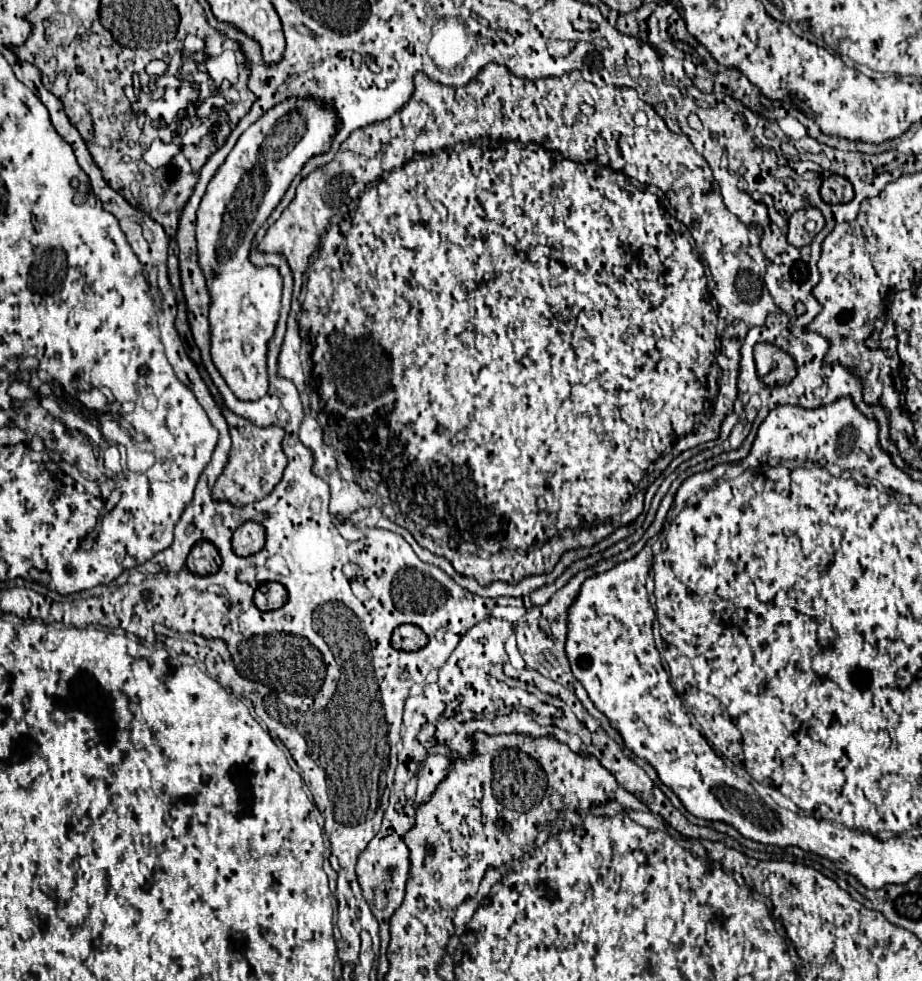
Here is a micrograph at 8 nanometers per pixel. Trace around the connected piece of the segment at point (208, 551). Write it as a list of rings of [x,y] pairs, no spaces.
[[[199,541],[187,557],[187,567],[195,575],[215,573],[221,567],[221,557],[217,547],[211,541]]]

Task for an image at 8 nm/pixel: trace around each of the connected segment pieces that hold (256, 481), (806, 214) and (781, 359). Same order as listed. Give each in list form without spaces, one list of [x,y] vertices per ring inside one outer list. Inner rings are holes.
[[[199,365],[205,381],[211,385],[211,393],[215,397],[215,401],[219,403],[227,423],[229,423],[229,431],[231,431],[231,439],[233,439],[233,447],[231,447],[231,453],[229,453],[229,461],[223,469],[223,473],[217,477],[215,481],[215,487],[213,487],[213,499],[215,501],[227,501],[227,503],[233,503],[237,507],[243,507],[243,505],[249,505],[253,501],[259,501],[263,499],[279,481],[281,481],[281,475],[287,467],[287,457],[281,449],[281,441],[283,441],[283,435],[285,431],[281,427],[257,427],[253,425],[251,421],[231,413],[217,387],[211,383],[207,371],[203,369],[203,365]]]
[[[815,207],[799,209],[789,219],[789,235],[787,235],[787,239],[795,247],[805,247],[805,245],[809,245],[813,241],[815,233],[819,233],[823,229],[823,225],[825,225],[825,219],[823,219],[823,215],[821,215],[819,209],[815,209]],[[807,221],[815,221],[817,223],[815,231],[811,231],[811,233],[805,231],[805,223]]]
[[[757,343],[753,349],[759,379],[765,385],[785,385],[795,377],[795,361],[787,351],[773,343]]]

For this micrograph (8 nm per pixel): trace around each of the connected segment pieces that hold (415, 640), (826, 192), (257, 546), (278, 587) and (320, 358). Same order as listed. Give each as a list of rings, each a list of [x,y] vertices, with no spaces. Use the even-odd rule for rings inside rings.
[[[399,625],[393,631],[391,645],[401,651],[417,651],[429,643],[429,637],[417,625]]]
[[[831,175],[821,185],[821,199],[825,203],[847,203],[853,199],[853,185],[841,175]]]
[[[247,521],[233,535],[235,555],[241,555],[241,557],[255,555],[257,551],[263,549],[263,545],[265,545],[265,527],[261,523]]]
[[[263,583],[255,591],[255,605],[261,611],[273,611],[287,603],[287,589],[281,583]]]
[[[491,63],[491,65],[485,65],[485,67],[483,67],[483,69],[481,69],[481,73],[479,73],[479,75],[477,75],[477,77],[475,77],[475,79],[473,79],[473,81],[469,81],[469,83],[467,83],[467,85],[463,85],[463,87],[449,87],[449,85],[441,85],[441,83],[437,83],[437,81],[431,81],[431,79],[429,79],[429,77],[427,77],[427,75],[425,75],[425,73],[417,73],[417,75],[415,75],[415,93],[413,93],[413,97],[411,97],[411,99],[409,99],[409,103],[407,103],[407,105],[405,105],[405,107],[403,107],[403,109],[401,109],[401,113],[397,113],[397,115],[395,115],[395,117],[391,117],[391,119],[389,119],[389,121],[383,121],[383,123],[375,123],[375,125],[369,125],[369,127],[365,127],[365,129],[357,129],[357,131],[353,131],[353,133],[351,133],[351,135],[349,135],[349,139],[347,139],[347,141],[345,141],[345,143],[343,143],[343,145],[341,145],[341,149],[339,149],[339,153],[337,153],[337,155],[335,155],[335,159],[333,159],[333,161],[331,161],[331,165],[327,165],[327,167],[321,167],[321,169],[317,169],[317,171],[313,171],[313,173],[311,173],[311,175],[309,175],[309,177],[305,177],[305,179],[303,179],[303,181],[301,181],[301,183],[299,183],[299,187],[297,187],[297,193],[295,193],[295,199],[293,199],[293,201],[291,201],[291,203],[289,203],[289,207],[287,207],[287,209],[285,209],[285,211],[283,211],[283,213],[281,213],[281,217],[279,217],[279,219],[277,219],[277,221],[275,221],[275,223],[273,223],[273,225],[271,225],[271,227],[269,227],[269,231],[267,231],[267,233],[265,233],[265,237],[263,237],[263,241],[261,241],[261,243],[259,243],[259,249],[261,249],[261,251],[269,251],[269,253],[283,253],[283,255],[285,255],[285,257],[287,257],[287,263],[289,263],[289,267],[291,267],[291,271],[293,271],[293,275],[295,275],[295,281],[303,281],[303,277],[305,277],[305,273],[307,273],[307,275],[309,275],[309,283],[307,283],[307,291],[305,291],[305,293],[303,293],[303,291],[299,291],[299,293],[301,293],[301,295],[299,295],[299,297],[295,297],[295,299],[293,299],[293,309],[291,309],[291,315],[289,315],[289,321],[287,321],[287,333],[285,333],[285,341],[283,341],[283,347],[281,347],[281,353],[279,353],[279,371],[277,371],[277,373],[279,373],[279,377],[285,377],[285,379],[291,379],[291,381],[293,381],[293,383],[295,383],[295,387],[297,387],[297,389],[299,389],[299,393],[301,393],[301,399],[303,399],[303,403],[305,403],[305,405],[307,405],[307,403],[309,403],[309,405],[307,405],[307,409],[309,409],[309,411],[307,411],[307,413],[309,413],[309,415],[313,415],[313,417],[315,417],[315,419],[323,419],[323,421],[319,421],[319,427],[315,427],[315,425],[311,425],[311,427],[309,427],[309,425],[305,425],[305,427],[301,427],[301,437],[303,437],[303,435],[305,435],[305,433],[307,433],[307,439],[309,439],[309,441],[307,441],[307,445],[309,445],[309,447],[311,447],[311,449],[315,449],[315,451],[317,451],[317,453],[315,453],[315,455],[317,455],[317,457],[315,457],[315,465],[313,465],[313,473],[315,473],[315,475],[319,475],[319,477],[321,477],[321,479],[323,479],[323,481],[327,481],[327,485],[329,485],[329,487],[331,487],[331,505],[329,505],[329,511],[331,511],[331,513],[333,513],[333,515],[337,515],[337,517],[339,517],[339,519],[347,519],[347,517],[349,517],[349,515],[351,515],[351,513],[353,513],[353,511],[357,511],[357,509],[361,509],[361,507],[377,507],[377,505],[383,505],[383,515],[385,515],[385,517],[389,517],[389,519],[391,519],[391,521],[395,521],[395,523],[399,523],[399,525],[401,525],[401,527],[405,527],[405,529],[409,529],[409,531],[411,531],[411,535],[413,535],[413,537],[415,537],[415,541],[417,541],[417,543],[419,543],[419,545],[421,545],[421,547],[425,547],[425,549],[429,549],[429,551],[431,551],[431,553],[435,553],[435,555],[441,555],[441,557],[445,557],[445,559],[447,559],[447,561],[451,561],[451,565],[453,565],[453,567],[455,567],[455,571],[457,571],[457,573],[461,573],[461,575],[467,575],[467,577],[475,577],[475,579],[477,579],[477,583],[479,583],[479,585],[489,585],[489,583],[493,583],[493,581],[507,581],[507,583],[519,583],[519,581],[521,581],[521,579],[525,579],[525,577],[529,577],[529,575],[539,575],[539,573],[549,573],[549,571],[551,571],[551,569],[553,569],[553,567],[555,567],[555,563],[557,563],[557,561],[559,561],[559,557],[561,557],[561,555],[563,555],[563,553],[565,553],[565,551],[567,551],[567,549],[575,549],[575,547],[589,547],[589,545],[593,545],[593,543],[597,543],[597,541],[601,541],[601,539],[605,539],[605,537],[607,537],[607,535],[609,535],[609,533],[611,533],[611,531],[613,531],[613,529],[617,529],[617,527],[621,527],[621,525],[627,525],[627,524],[630,524],[630,523],[631,523],[631,522],[634,522],[634,521],[635,521],[635,520],[636,520],[636,519],[637,519],[637,517],[638,517],[638,516],[639,516],[639,515],[640,515],[640,514],[641,514],[641,513],[642,513],[642,512],[643,512],[643,506],[644,506],[644,503],[643,503],[643,501],[644,501],[644,494],[635,494],[635,489],[637,489],[637,485],[639,485],[639,481],[641,481],[641,479],[643,479],[643,477],[645,477],[645,473],[647,473],[647,469],[649,469],[649,465],[653,465],[653,463],[654,463],[654,471],[653,471],[653,473],[652,473],[652,474],[650,474],[650,475],[648,475],[648,476],[646,476],[646,480],[647,480],[647,483],[648,483],[648,484],[651,484],[651,483],[652,483],[652,482],[653,482],[653,481],[654,481],[654,480],[655,480],[655,479],[656,479],[656,478],[657,478],[657,477],[659,477],[659,476],[660,476],[660,475],[661,475],[661,474],[662,474],[662,473],[663,473],[663,472],[664,472],[664,470],[665,470],[665,469],[666,469],[666,468],[667,468],[667,467],[668,467],[668,465],[669,465],[669,464],[670,464],[670,462],[671,462],[671,461],[672,461],[672,460],[673,460],[673,459],[674,459],[674,458],[676,458],[676,457],[677,457],[677,456],[679,456],[679,455],[680,455],[680,454],[681,454],[681,453],[682,453],[682,452],[684,452],[684,451],[686,451],[686,450],[688,450],[688,449],[691,449],[691,448],[693,448],[693,447],[696,447],[696,446],[697,446],[697,445],[699,445],[699,444],[701,444],[701,443],[704,443],[704,442],[706,442],[706,441],[708,441],[708,440],[715,440],[715,439],[717,439],[717,438],[718,438],[718,437],[719,437],[719,427],[721,427],[721,421],[723,421],[723,419],[725,419],[725,417],[727,417],[727,415],[729,415],[729,413],[731,413],[731,411],[733,411],[733,401],[735,401],[735,399],[737,399],[737,377],[739,377],[739,349],[741,349],[741,345],[743,345],[743,341],[741,341],[741,337],[725,337],[725,345],[721,345],[721,353],[719,353],[719,355],[717,355],[717,361],[697,361],[697,357],[715,357],[715,353],[717,353],[717,347],[715,347],[715,339],[717,339],[717,331],[715,331],[715,325],[717,325],[717,311],[715,311],[715,309],[713,309],[713,305],[711,305],[711,295],[709,295],[709,289],[707,289],[707,277],[705,277],[705,267],[703,267],[703,265],[701,265],[701,261],[699,261],[699,257],[697,257],[697,253],[695,253],[695,251],[693,251],[693,247],[691,247],[691,243],[689,243],[689,231],[691,231],[691,235],[693,235],[693,239],[695,239],[695,243],[697,243],[697,251],[703,251],[703,253],[701,253],[701,257],[703,257],[703,259],[705,259],[705,263],[707,263],[707,267],[709,267],[709,271],[711,271],[711,275],[713,275],[713,281],[715,281],[715,287],[713,287],[713,289],[711,289],[711,293],[713,293],[713,297],[715,297],[715,299],[717,299],[717,303],[719,303],[719,311],[721,311],[721,313],[725,313],[725,319],[727,319],[727,325],[729,325],[729,327],[727,327],[727,329],[731,329],[731,331],[749,331],[749,329],[751,329],[751,327],[755,327],[755,325],[763,325],[763,323],[765,323],[765,319],[767,319],[767,315],[769,315],[769,313],[775,313],[775,311],[779,311],[779,309],[777,309],[777,305],[775,305],[775,303],[773,303],[773,297],[771,297],[771,295],[769,295],[769,291],[767,291],[767,287],[765,287],[765,281],[763,281],[763,277],[765,277],[765,267],[767,267],[767,259],[765,259],[765,255],[763,255],[763,253],[761,253],[761,249],[759,249],[759,239],[761,239],[761,229],[759,229],[759,225],[745,225],[745,223],[741,223],[741,221],[739,221],[739,217],[737,217],[737,215],[733,215],[733,213],[729,213],[729,211],[727,211],[727,207],[725,207],[725,205],[723,205],[723,199],[721,199],[721,193],[719,193],[719,185],[717,185],[717,183],[715,183],[715,181],[713,181],[713,173],[711,173],[711,169],[709,169],[709,165],[707,165],[707,161],[705,161],[705,159],[703,159],[703,157],[701,157],[701,155],[699,155],[699,153],[697,153],[697,151],[695,151],[695,149],[693,149],[693,145],[691,145],[691,141],[689,141],[689,137],[687,137],[687,135],[677,135],[677,133],[671,133],[671,131],[669,131],[669,129],[667,129],[667,125],[665,125],[665,123],[663,123],[663,119],[661,119],[661,117],[659,117],[659,115],[657,115],[657,113],[655,113],[655,111],[653,111],[653,109],[651,109],[651,107],[649,107],[649,105],[647,105],[647,103],[643,103],[643,101],[641,101],[641,99],[639,99],[639,97],[637,97],[637,91],[633,91],[633,89],[627,89],[627,87],[595,87],[595,85],[593,85],[593,83],[587,83],[587,81],[585,81],[585,79],[583,79],[583,77],[581,77],[581,73],[579,73],[579,71],[573,71],[573,73],[569,73],[569,75],[565,75],[565,77],[547,77],[547,79],[537,79],[537,81],[527,81],[527,79],[521,79],[521,77],[515,77],[515,75],[511,75],[511,73],[509,73],[509,71],[507,71],[507,69],[505,69],[505,67],[503,67],[503,65],[495,65],[495,63]],[[581,103],[587,103],[587,105],[591,105],[591,107],[593,107],[593,109],[595,109],[595,113],[593,113],[593,115],[585,115],[585,113],[583,113],[583,111],[581,111],[581,109],[579,109],[579,105],[581,105]],[[637,109],[641,109],[641,111],[645,111],[645,113],[647,113],[647,117],[649,117],[649,123],[647,123],[647,127],[637,127],[637,125],[635,125],[635,123],[633,123],[633,117],[631,117],[631,115],[633,115],[633,111],[637,111]],[[301,347],[303,347],[303,349],[309,349],[309,361],[307,361],[307,369],[305,369],[305,373],[303,373],[303,367],[301,367],[301,359],[299,359],[299,355],[301,355]],[[717,363],[719,363],[719,367],[721,367],[721,383],[719,383],[719,395],[717,395],[717,377],[719,377],[719,369],[717,369]],[[703,413],[709,413],[709,415],[706,415],[706,416],[705,416],[705,417],[704,417],[704,419],[703,419],[703,421],[702,421],[702,424],[703,424],[703,425],[704,425],[704,426],[705,426],[705,427],[706,427],[706,431],[705,431],[705,434],[704,434],[704,435],[706,435],[706,436],[708,436],[708,430],[709,430],[709,437],[713,437],[713,433],[715,433],[715,437],[713,437],[713,438],[705,438],[705,441],[697,441],[697,438],[696,438],[696,436],[695,436],[695,433],[694,433],[694,432],[691,432],[691,431],[693,431],[693,425],[695,425],[695,421],[701,421],[701,417],[703,417]],[[671,445],[673,445],[673,446],[672,446],[672,449],[671,449],[671,451],[670,451],[670,452],[669,452],[669,453],[668,453],[668,454],[665,454],[665,455],[663,455],[663,451],[665,451],[665,449],[667,449],[667,447],[671,447]],[[625,501],[631,501],[631,502],[630,502],[630,503],[629,503],[629,507],[628,507],[628,509],[627,509],[627,510],[626,510],[626,511],[625,511],[625,512],[624,512],[624,513],[621,513],[621,505],[625,505]]]

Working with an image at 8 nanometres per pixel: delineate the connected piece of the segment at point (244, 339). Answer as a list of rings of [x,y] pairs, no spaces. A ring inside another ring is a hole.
[[[287,97],[273,109],[265,111],[237,141],[217,175],[211,179],[207,193],[197,211],[197,247],[199,265],[205,273],[207,287],[211,291],[211,357],[229,389],[243,401],[261,399],[267,393],[267,345],[273,337],[281,311],[283,277],[275,265],[257,267],[249,261],[251,241],[257,229],[267,221],[271,211],[281,201],[283,193],[305,167],[305,163],[331,149],[333,137],[341,127],[335,109],[329,99],[301,99]],[[291,109],[303,111],[307,119],[307,131],[293,147],[283,151],[285,155],[267,155],[265,137],[273,129],[279,117]]]

